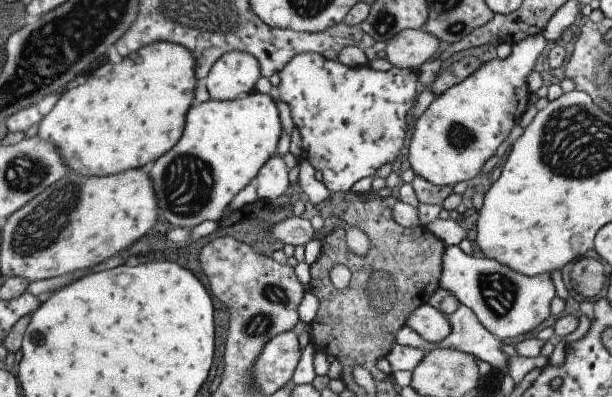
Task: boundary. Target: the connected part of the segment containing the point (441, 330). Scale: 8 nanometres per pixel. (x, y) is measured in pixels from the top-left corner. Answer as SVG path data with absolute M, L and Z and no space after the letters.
M429 303L416 307L405 320L404 325L412 329L427 343L439 343L450 332L448 317Z

